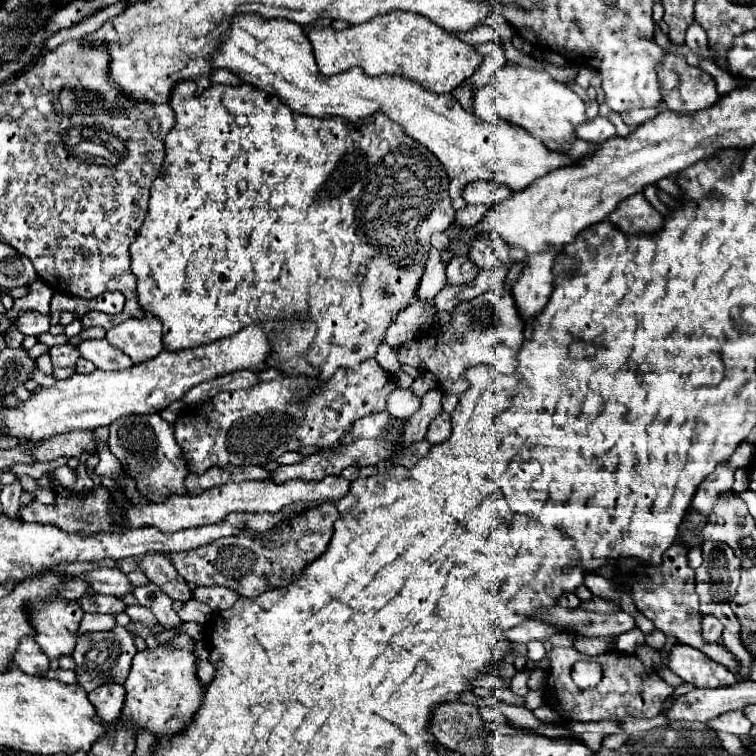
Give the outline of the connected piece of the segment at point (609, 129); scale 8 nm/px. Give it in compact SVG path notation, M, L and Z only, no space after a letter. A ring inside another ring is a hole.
M596 116L594 120L584 122L584 126L580 128L580 138L596 142L596 144L610 140L610 136L616 136L616 128L610 120L606 120L602 116Z

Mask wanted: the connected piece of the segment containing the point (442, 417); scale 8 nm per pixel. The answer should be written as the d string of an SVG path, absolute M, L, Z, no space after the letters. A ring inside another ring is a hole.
M440 412L428 426L428 434L426 434L426 440L430 444L440 444L440 442L446 442L452 434L452 428L450 428L450 414L448 412Z

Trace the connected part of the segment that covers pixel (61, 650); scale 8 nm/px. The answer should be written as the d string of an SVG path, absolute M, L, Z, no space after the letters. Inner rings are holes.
M70 600L32 602L32 626L36 626L36 642L50 660L72 656L78 642L78 628L84 610Z

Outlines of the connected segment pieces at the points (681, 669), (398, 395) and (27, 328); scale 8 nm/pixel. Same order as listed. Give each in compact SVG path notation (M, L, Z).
M672 646L668 666L684 682L696 688L724 688L736 684L736 676L726 666L710 660L704 652L692 646Z
M396 388L388 396L388 412L396 418L410 418L420 408L420 396L416 396L412 390Z
M26 312L20 318L16 318L16 324L18 324L20 332L40 336L40 334L50 330L50 316L40 314L40 312Z

